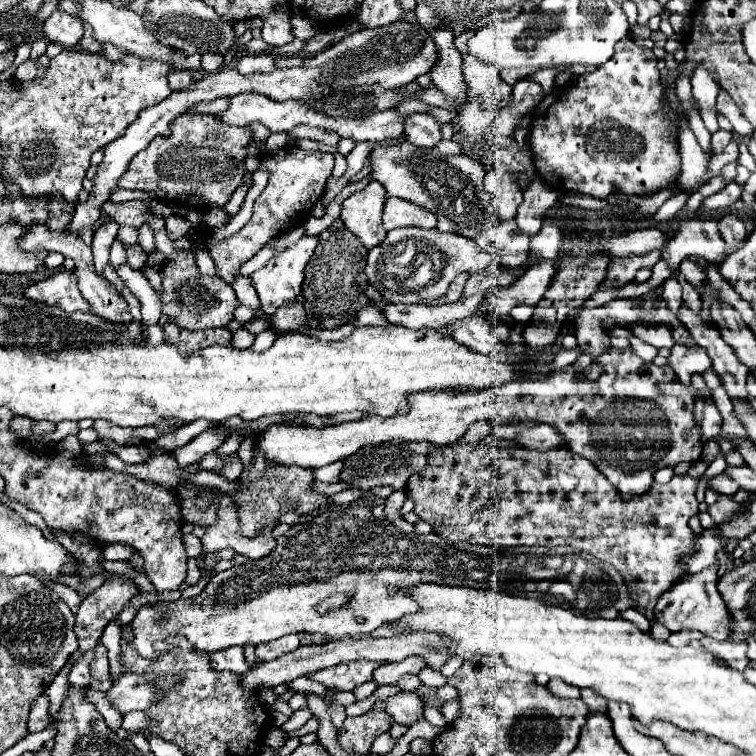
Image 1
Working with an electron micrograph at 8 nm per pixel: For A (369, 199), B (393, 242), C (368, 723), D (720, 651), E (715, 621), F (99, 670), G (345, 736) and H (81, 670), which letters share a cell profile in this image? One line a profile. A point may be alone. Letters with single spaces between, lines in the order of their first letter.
A
B
C G
D
E
F
H

